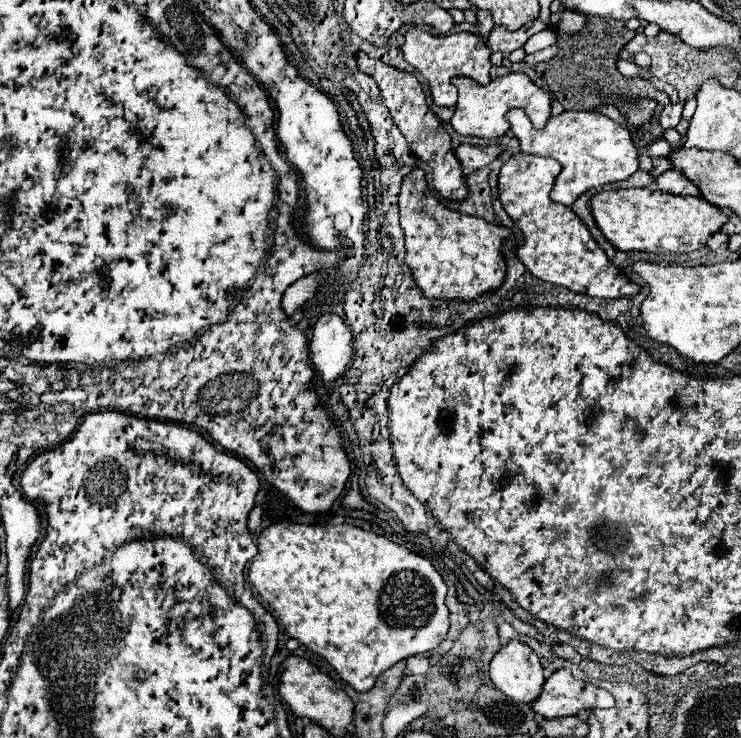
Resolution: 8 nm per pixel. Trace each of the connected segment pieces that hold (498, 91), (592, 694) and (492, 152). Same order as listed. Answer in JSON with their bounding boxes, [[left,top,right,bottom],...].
[[452,74,550,138],[530,668,614,718],[454,144,502,172]]

